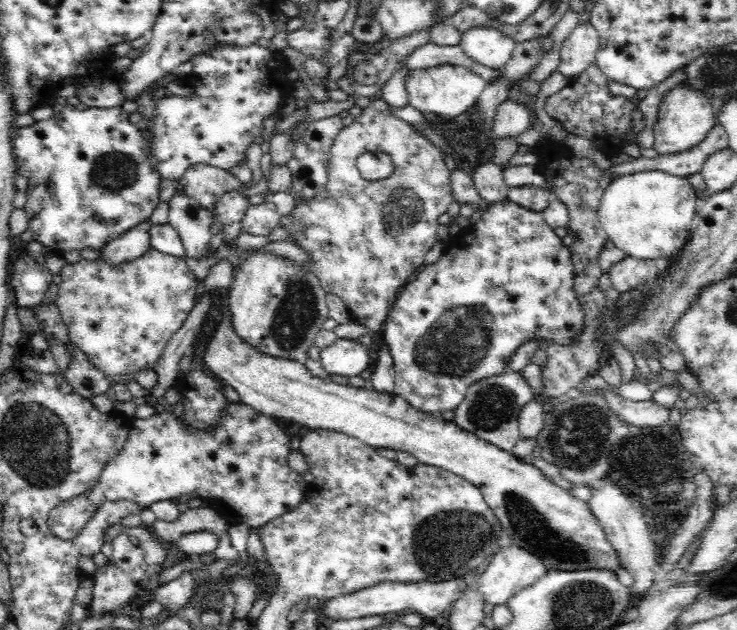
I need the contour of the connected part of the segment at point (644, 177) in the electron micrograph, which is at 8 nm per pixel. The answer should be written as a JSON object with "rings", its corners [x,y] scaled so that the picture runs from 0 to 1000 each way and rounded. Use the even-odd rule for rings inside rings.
{"rings":[[[877,270],[837,281],[820,303],[810,337],[813,357],[824,370],[826,383],[844,397],[848,408],[886,414],[887,410],[920,406],[935,384],[950,314],[932,284],[896,270]]]}

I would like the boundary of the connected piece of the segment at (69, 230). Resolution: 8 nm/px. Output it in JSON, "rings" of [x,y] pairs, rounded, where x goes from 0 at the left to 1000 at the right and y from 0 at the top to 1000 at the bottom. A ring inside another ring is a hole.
{"rings":[[[85,168],[76,171],[65,190],[47,190],[43,200],[19,202],[14,210],[23,281],[30,278],[38,284],[33,306],[35,324],[30,332],[46,384],[83,408],[98,397],[106,402],[118,395],[136,398],[209,337],[216,322],[218,281],[201,252],[199,224],[189,203],[174,192],[174,184],[164,168],[119,175],[94,175]]]}

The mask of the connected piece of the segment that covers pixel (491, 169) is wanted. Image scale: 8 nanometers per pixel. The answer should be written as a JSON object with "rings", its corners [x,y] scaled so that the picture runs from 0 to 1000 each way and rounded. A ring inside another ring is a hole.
{"rings":[[[668,254],[654,257],[643,267],[639,286],[658,322],[670,324],[670,321],[691,317],[688,313],[691,297],[684,290],[682,270],[684,267],[670,260]]]}

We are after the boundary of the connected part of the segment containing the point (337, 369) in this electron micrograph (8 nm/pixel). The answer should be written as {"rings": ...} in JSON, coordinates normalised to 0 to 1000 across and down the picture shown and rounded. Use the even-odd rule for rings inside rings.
{"rings":[[[456,538],[436,556],[433,573],[446,594],[486,597],[503,576],[498,551],[484,540]]]}

